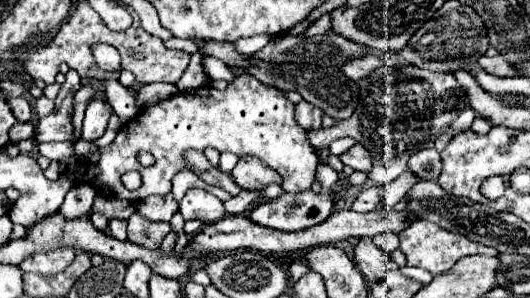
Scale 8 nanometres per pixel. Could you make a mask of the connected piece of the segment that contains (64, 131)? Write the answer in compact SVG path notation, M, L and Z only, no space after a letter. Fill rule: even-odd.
M72 69L66 73L66 83L62 85L56 97L54 115L42 117L38 121L38 127L32 139L36 143L72 141Z

